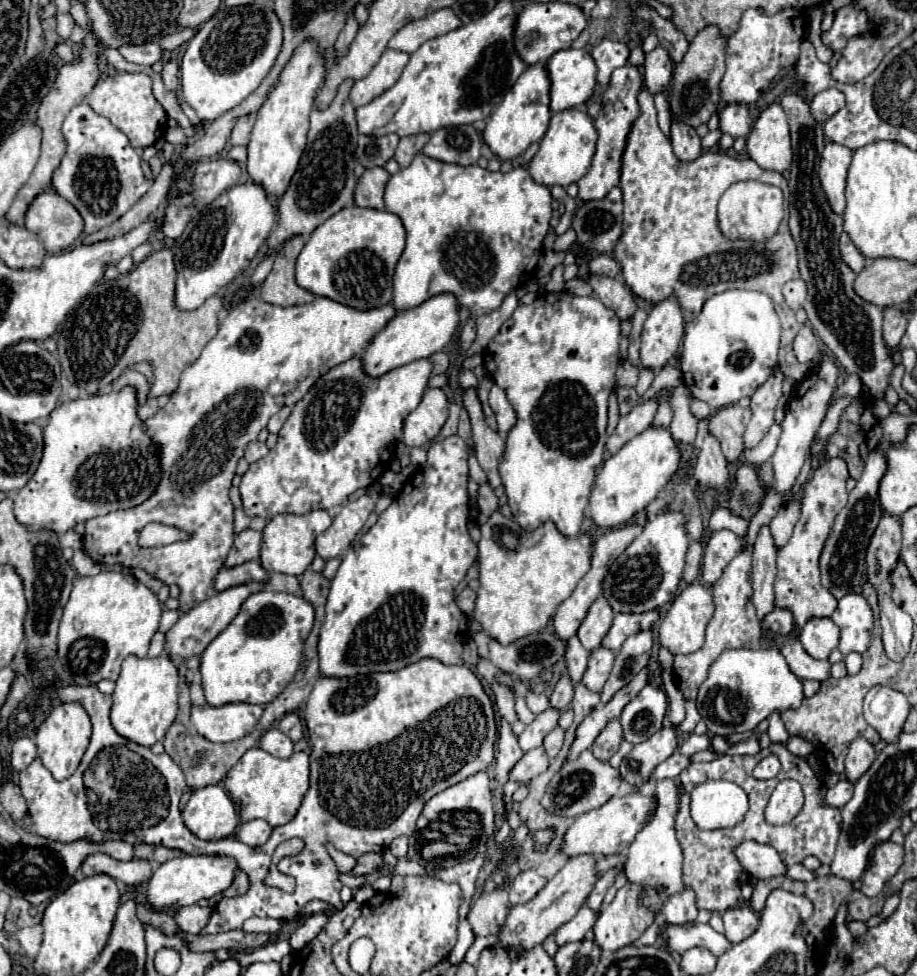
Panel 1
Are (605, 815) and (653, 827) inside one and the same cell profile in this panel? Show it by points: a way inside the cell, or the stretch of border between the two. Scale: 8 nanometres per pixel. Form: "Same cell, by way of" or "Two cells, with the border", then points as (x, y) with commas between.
Two cells, with the border (626, 854), (636, 834), (642, 830), (644, 822), (648, 820), (650, 814), (654, 811), (655, 800), (653, 796)

